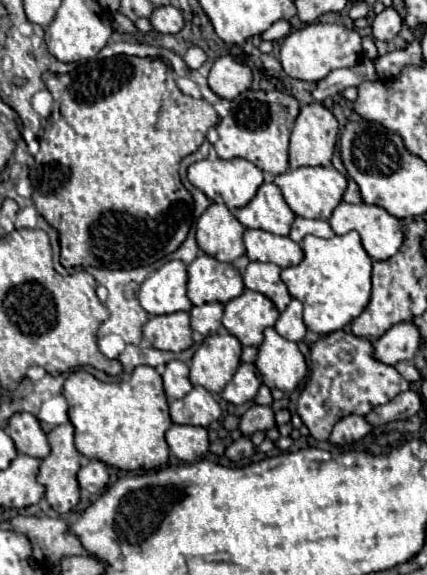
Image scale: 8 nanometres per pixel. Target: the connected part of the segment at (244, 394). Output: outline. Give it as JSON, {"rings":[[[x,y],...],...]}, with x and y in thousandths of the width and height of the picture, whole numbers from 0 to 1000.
{"rings":[[[564,633],[541,657],[541,664],[522,675],[518,692],[541,703],[574,703],[597,692],[611,671],[611,657],[602,654],[602,640],[593,633]]]}

